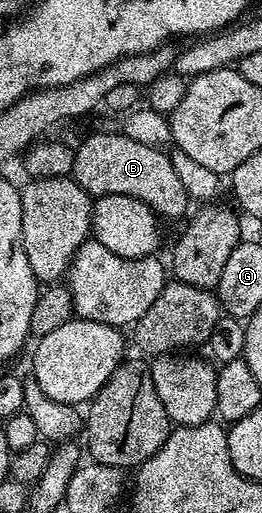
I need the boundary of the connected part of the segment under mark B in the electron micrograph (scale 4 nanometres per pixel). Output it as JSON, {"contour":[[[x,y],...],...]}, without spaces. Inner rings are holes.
{"contour":[[[118,131],[95,132],[75,148],[71,176],[92,198],[125,194],[148,204],[160,217],[188,215],[189,197],[162,147],[145,146]],[[116,132],[116,133],[115,133]],[[187,212],[187,213],[186,213]]]}

